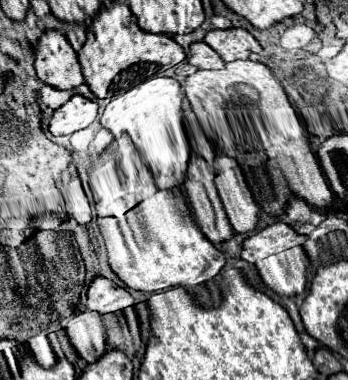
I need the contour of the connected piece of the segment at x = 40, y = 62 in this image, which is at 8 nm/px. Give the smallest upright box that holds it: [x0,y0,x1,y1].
[35,31,83,89]

